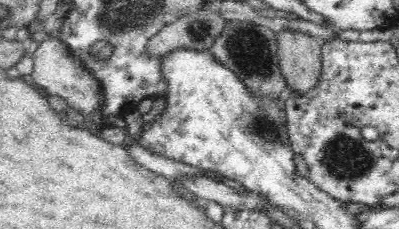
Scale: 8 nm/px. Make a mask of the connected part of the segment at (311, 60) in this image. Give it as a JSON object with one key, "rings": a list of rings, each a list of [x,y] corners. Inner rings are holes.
{"rings":[[[285,30],[277,35],[279,69],[289,93],[306,95],[322,73],[322,46],[314,36]]]}

